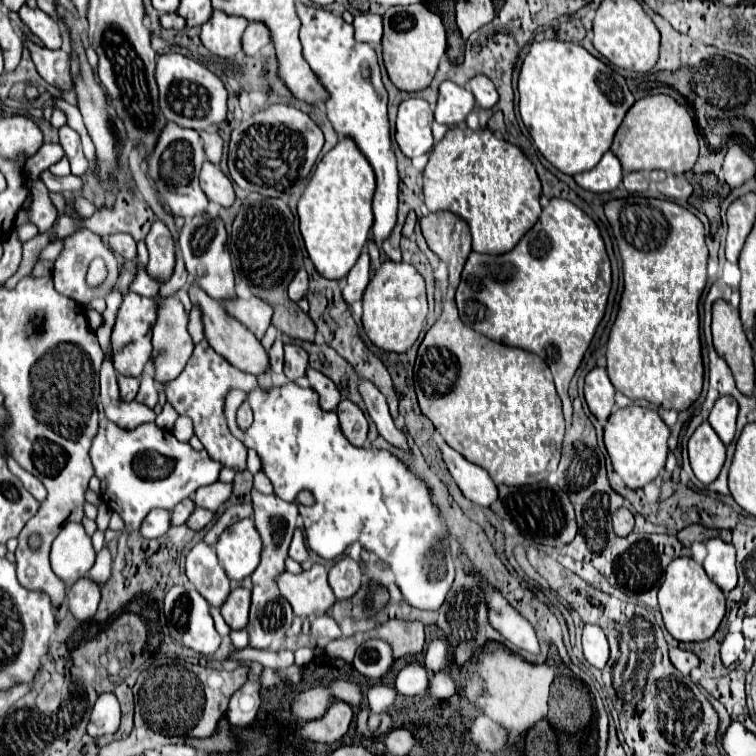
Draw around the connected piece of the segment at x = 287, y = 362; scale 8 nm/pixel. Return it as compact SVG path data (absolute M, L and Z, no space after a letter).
M284 345L284 373L290 381L306 377L308 353L298 345Z

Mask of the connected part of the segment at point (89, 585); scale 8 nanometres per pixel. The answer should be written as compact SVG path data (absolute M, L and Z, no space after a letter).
M90 577L78 579L72 585L72 589L68 591L68 607L70 607L72 615L80 621L94 617L100 599L102 599L100 585Z

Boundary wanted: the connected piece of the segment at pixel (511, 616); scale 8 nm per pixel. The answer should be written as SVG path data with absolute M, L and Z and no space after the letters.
M484 585L488 595L488 607L490 607L490 623L496 627L508 641L512 641L516 647L526 649L530 653L538 653L538 639L532 629L532 625L514 611L508 601L494 589Z

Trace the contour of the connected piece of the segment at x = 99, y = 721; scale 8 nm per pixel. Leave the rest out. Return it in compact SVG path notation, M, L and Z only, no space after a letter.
M104 693L98 697L88 723L90 737L102 737L108 733L116 733L120 727L120 705L114 693Z

